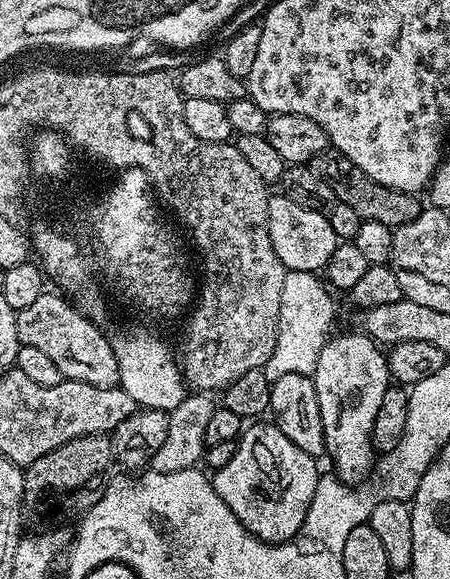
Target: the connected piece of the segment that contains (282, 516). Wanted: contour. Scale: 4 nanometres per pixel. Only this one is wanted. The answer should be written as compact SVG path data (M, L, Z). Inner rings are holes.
M253 423L248 426L240 434L237 441L237 450L235 455L231 455L231 463L227 463L227 467L216 470L212 474L213 489L219 495L219 499L223 499L223 503L227 503L227 507L231 507L231 511L235 515L235 519L239 519L239 523L243 523L243 527L247 532L258 537L260 541L268 541L270 543L280 543L289 541L295 534L301 530L303 523L307 519L307 499L311 491L287 491L287 495L283 497L281 503L267 503L265 499L261 503L255 501L255 495L251 497L251 493L247 491L247 483L241 483L241 477L245 477L249 471L239 471L239 465L243 467L245 461L249 463L249 441L251 437L259 437L257 443L269 447L269 451L281 451L283 457L283 477L291 479L291 483L297 483L297 479L307 479L307 477L318 477L318 462L311 455L307 455L303 451L299 451L299 447L295 447L295 443L291 443L291 439L287 439L277 430L276 424L269 423L269 426L261 423Z

